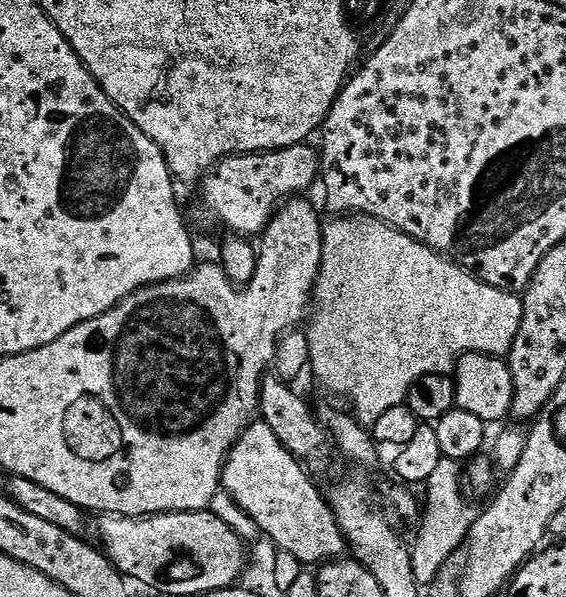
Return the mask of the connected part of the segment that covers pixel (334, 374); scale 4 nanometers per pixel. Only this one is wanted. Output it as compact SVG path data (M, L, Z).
M346 215L325 222L324 244L322 245L322 261L320 272L316 278L316 289L310 304L310 322L306 327L306 334L310 341L310 371L316 374L316 379L328 391L336 395L345 395L352 399L356 406L355 418L365 425L371 425L386 413L386 409L405 406L410 385L418 381L423 375L452 375L456 370L456 362L466 353L480 351L483 355L507 356L509 349L514 345L514 337L520 335L522 325L523 298L511 291L503 291L494 285L486 285L481 279L476 278L470 271L458 266L451 259L435 251L426 243L420 243L414 237L402 233L396 227L383 223L381 219L374 219L371 215Z

